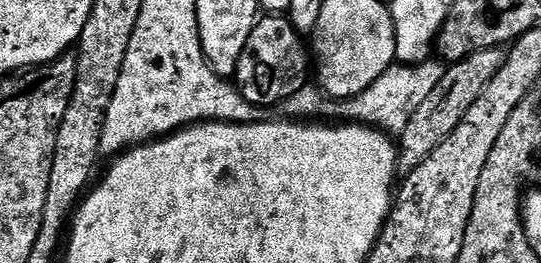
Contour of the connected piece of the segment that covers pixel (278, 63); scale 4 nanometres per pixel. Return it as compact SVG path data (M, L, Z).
M258 18L237 66L235 83L242 97L257 107L268 109L276 103L277 106L284 104L285 100L299 93L299 89L303 89L310 79L310 48L288 18Z

